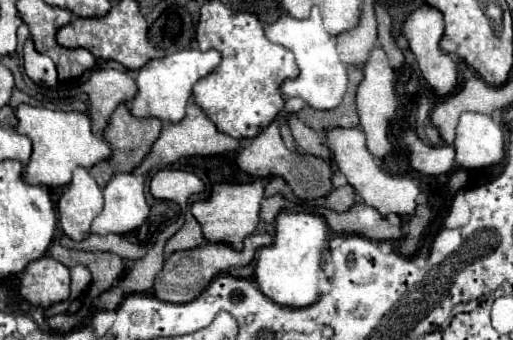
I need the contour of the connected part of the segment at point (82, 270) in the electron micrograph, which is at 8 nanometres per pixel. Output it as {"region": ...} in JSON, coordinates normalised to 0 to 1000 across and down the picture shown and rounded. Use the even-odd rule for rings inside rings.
{"region":[[[150,776],[150,782],[138,782],[138,882],[146,882],[177,829],[177,806],[166,782]]]}

